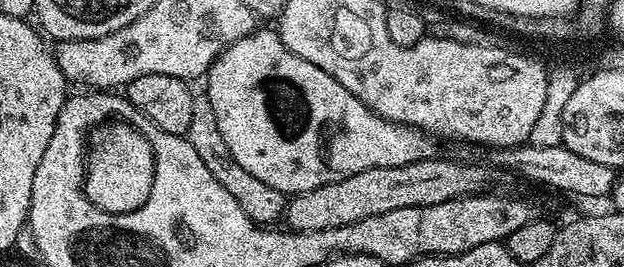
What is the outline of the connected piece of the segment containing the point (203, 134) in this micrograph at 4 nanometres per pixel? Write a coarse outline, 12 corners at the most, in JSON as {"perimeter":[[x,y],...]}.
{"perimeter":[[209,98],[185,138],[253,222],[283,221],[287,195],[240,168]]}

